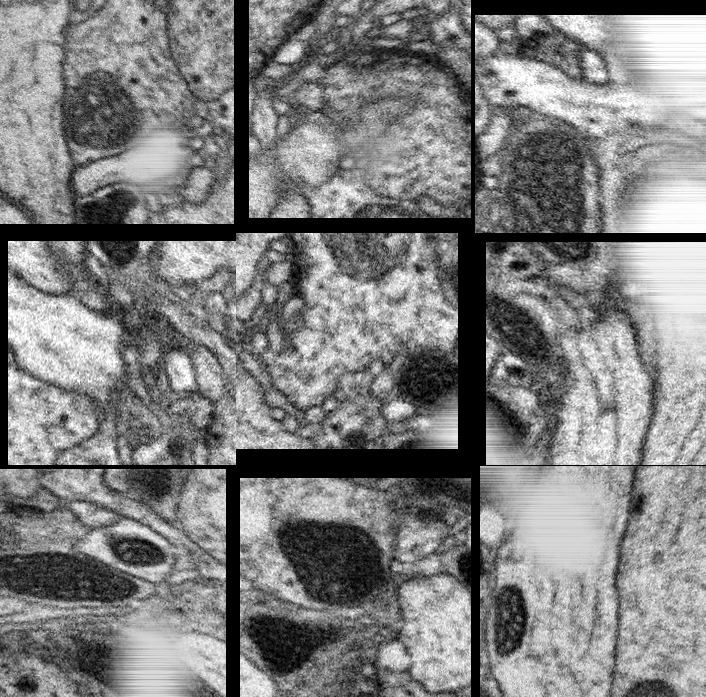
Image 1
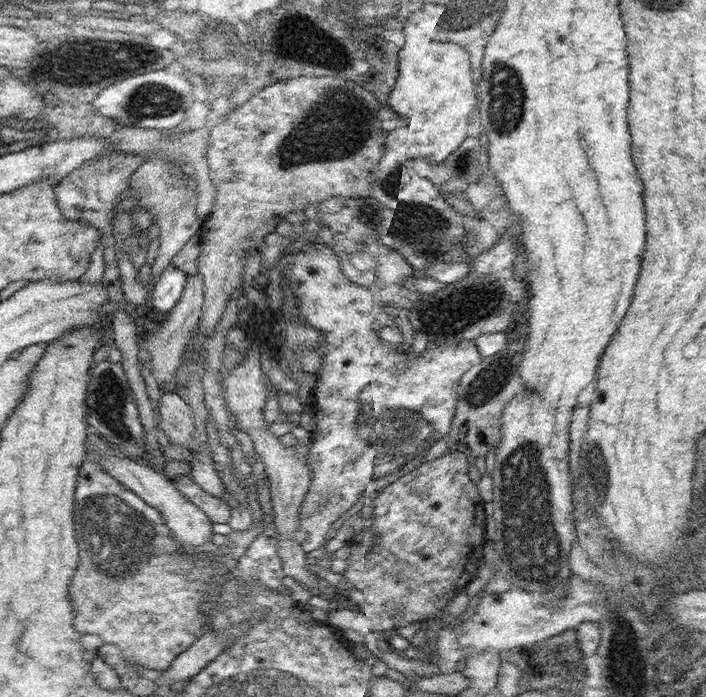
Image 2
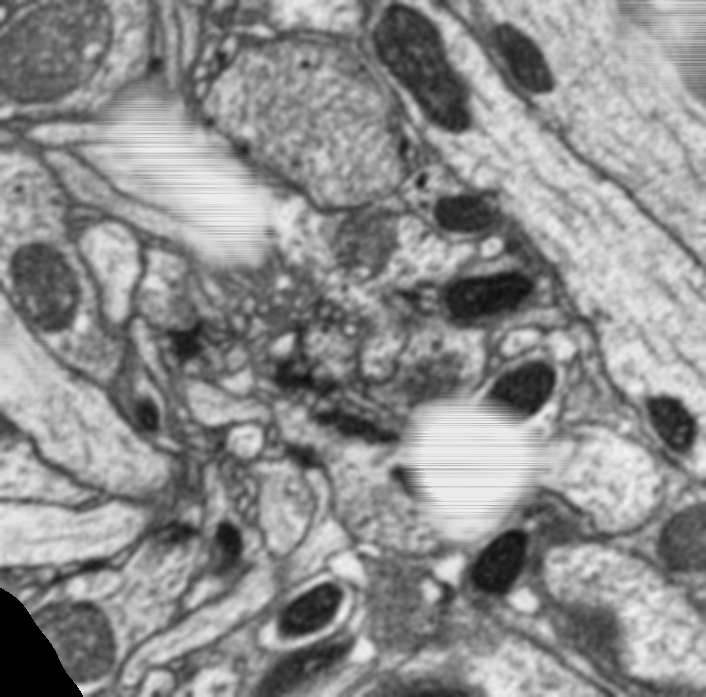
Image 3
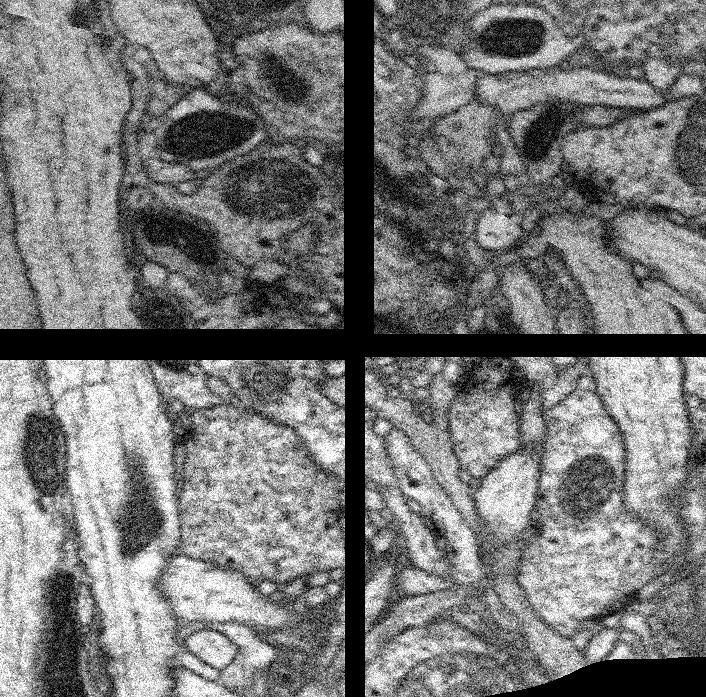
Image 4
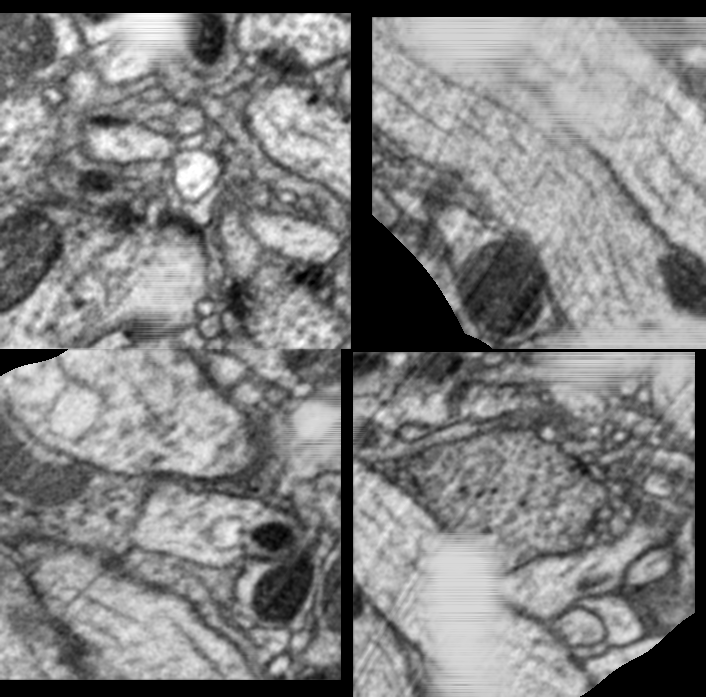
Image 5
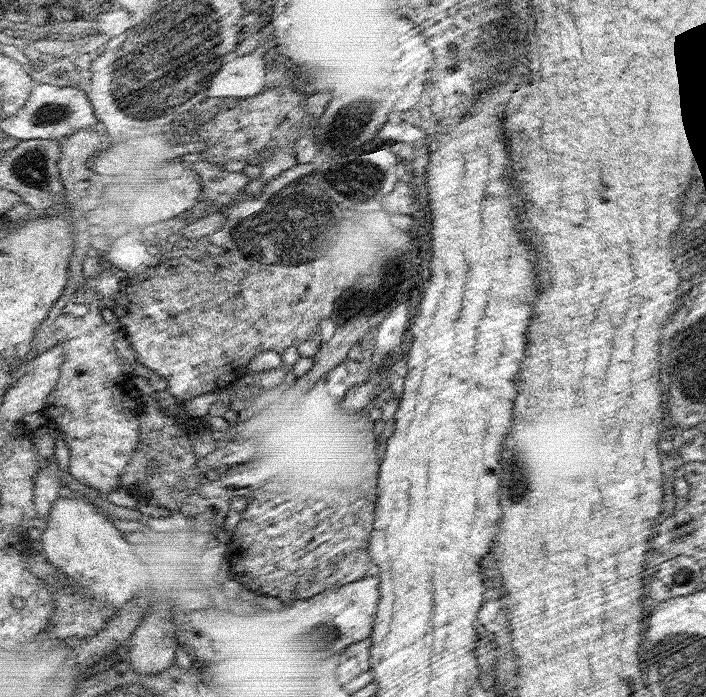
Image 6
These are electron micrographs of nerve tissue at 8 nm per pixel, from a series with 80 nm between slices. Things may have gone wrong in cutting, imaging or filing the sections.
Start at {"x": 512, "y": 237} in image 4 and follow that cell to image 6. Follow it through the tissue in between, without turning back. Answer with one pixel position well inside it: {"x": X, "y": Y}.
{"x": 129, "y": 255}

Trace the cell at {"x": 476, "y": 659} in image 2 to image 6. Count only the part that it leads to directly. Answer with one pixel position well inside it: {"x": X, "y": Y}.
{"x": 353, "y": 674}

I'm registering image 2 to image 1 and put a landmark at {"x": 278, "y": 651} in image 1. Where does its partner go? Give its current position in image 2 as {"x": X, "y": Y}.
{"x": 285, "y": 29}

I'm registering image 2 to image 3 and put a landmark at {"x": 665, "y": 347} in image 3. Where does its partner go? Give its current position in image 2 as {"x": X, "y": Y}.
{"x": 553, "y": 155}

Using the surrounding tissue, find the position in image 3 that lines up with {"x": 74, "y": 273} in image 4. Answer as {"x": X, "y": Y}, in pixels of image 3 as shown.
{"x": 562, "y": 194}

